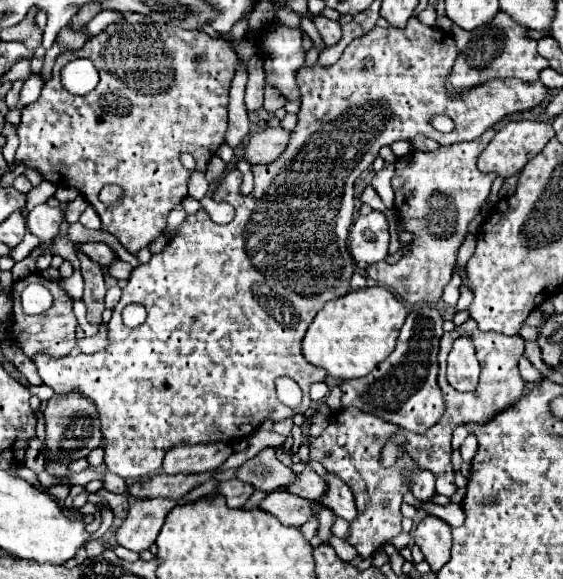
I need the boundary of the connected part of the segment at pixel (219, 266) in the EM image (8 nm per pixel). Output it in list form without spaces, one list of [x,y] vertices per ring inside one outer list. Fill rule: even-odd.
[[[409,18],[405,28],[379,28],[375,26],[373,30],[369,30],[367,34],[355,38],[345,52],[341,54],[341,58],[333,64],[333,66],[321,66],[319,62],[315,62],[313,66],[301,66],[301,70],[297,70],[297,84],[299,84],[299,92],[301,92],[301,110],[299,110],[299,122],[297,128],[291,134],[289,146],[287,150],[273,162],[267,166],[253,166],[253,174],[255,174],[255,188],[251,194],[241,194],[239,186],[241,186],[241,178],[239,178],[239,170],[231,170],[221,184],[215,190],[215,202],[227,202],[235,208],[235,218],[229,224],[215,224],[211,220],[211,216],[207,214],[207,210],[199,210],[195,216],[187,216],[185,226],[179,230],[179,234],[165,246],[165,250],[161,254],[153,254],[151,260],[147,264],[141,264],[133,270],[129,284],[123,288],[123,296],[117,302],[117,306],[113,308],[113,318],[109,322],[109,346],[107,350],[101,350],[97,354],[77,354],[77,356],[63,356],[53,360],[53,356],[37,352],[37,356],[31,356],[33,364],[37,366],[37,372],[43,380],[43,384],[51,386],[57,394],[69,394],[71,390],[79,390],[83,396],[91,398],[99,410],[99,420],[101,420],[101,432],[103,432],[103,448],[105,448],[105,462],[109,472],[121,476],[121,478],[145,478],[145,476],[155,476],[157,472],[161,472],[161,462],[163,456],[167,454],[169,448],[173,448],[173,444],[209,444],[215,442],[219,438],[245,438],[251,436],[255,432],[255,428],[261,424],[261,420],[285,420],[285,418],[293,418],[295,414],[305,414],[305,410],[311,406],[311,398],[309,398],[309,386],[313,382],[323,382],[327,372],[311,366],[307,360],[303,360],[301,356],[301,340],[311,324],[311,320],[315,318],[315,314],[333,298],[343,296],[349,292],[349,280],[353,274],[353,260],[349,256],[349,248],[347,248],[347,238],[349,238],[349,226],[353,222],[353,184],[357,180],[357,176],[367,170],[373,160],[379,156],[379,150],[383,146],[391,146],[393,142],[399,140],[413,140],[415,134],[423,134],[427,138],[433,138],[439,144],[455,144],[455,142],[465,142],[465,140],[477,140],[489,126],[495,126],[503,116],[513,114],[513,112],[521,112],[521,110],[529,110],[533,106],[537,106],[545,96],[547,96],[547,88],[541,82],[533,82],[533,84],[525,84],[523,80],[517,78],[505,78],[505,80],[489,80],[485,84],[479,84],[477,88],[465,88],[465,92],[457,92],[457,94],[449,94],[445,80],[449,78],[449,72],[453,68],[457,60],[457,46],[455,40],[449,32],[439,30],[439,28],[431,28],[421,24],[417,18]],[[433,116],[449,116],[455,122],[455,130],[449,134],[437,132],[431,124]],[[131,304],[143,304],[147,308],[147,320],[137,326],[137,328],[127,328],[121,324],[121,310]],[[281,376],[289,376],[293,378],[301,390],[303,390],[303,402],[297,408],[287,408],[283,404],[279,404],[277,396],[275,396],[275,380]]]

